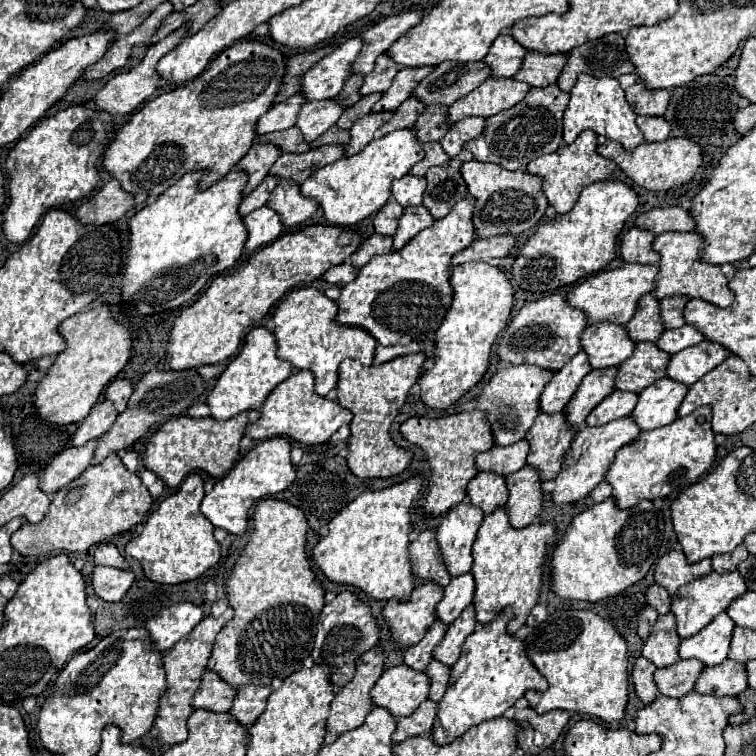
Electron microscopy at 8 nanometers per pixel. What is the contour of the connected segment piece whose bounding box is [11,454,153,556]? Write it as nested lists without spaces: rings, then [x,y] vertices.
[[[117,454],[103,460],[103,476],[77,478],[61,488],[53,498],[45,518],[39,524],[23,524],[13,536],[11,546],[21,556],[47,556],[49,552],[85,552],[93,544],[103,544],[117,534],[131,530],[149,514],[153,498],[141,478],[131,474]]]

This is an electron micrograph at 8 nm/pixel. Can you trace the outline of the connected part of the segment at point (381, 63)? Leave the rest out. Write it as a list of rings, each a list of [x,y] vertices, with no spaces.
[[[381,54],[377,60],[375,60],[375,68],[371,74],[365,76],[363,80],[363,86],[361,86],[361,96],[367,96],[367,94],[375,94],[375,92],[385,92],[395,74],[397,74],[397,64],[387,56],[387,54]]]

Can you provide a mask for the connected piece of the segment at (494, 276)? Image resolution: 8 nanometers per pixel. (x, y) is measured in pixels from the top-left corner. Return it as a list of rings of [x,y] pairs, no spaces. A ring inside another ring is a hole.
[[[467,262],[455,266],[449,276],[453,288],[453,302],[449,314],[435,332],[435,352],[431,362],[419,376],[421,402],[433,410],[445,410],[455,404],[467,390],[471,390],[489,366],[491,346],[497,334],[505,328],[513,308],[513,286],[497,266],[487,262]]]

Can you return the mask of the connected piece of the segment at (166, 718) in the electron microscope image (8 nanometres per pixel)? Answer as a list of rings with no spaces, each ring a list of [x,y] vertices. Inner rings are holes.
[[[225,610],[223,616],[219,618],[203,618],[201,624],[197,624],[197,628],[185,636],[185,640],[177,642],[169,652],[163,654],[163,670],[165,670],[165,676],[167,676],[167,690],[165,694],[159,698],[159,714],[155,718],[155,726],[159,730],[157,734],[157,740],[161,744],[167,744],[167,746],[173,746],[173,744],[179,744],[187,738],[187,718],[191,716],[193,712],[193,694],[197,692],[199,684],[201,684],[201,676],[205,672],[205,664],[209,660],[209,652],[213,648],[213,642],[215,642],[215,636],[217,632],[227,624],[227,620],[233,616],[233,610]]]

